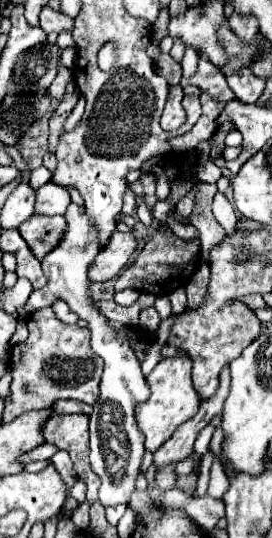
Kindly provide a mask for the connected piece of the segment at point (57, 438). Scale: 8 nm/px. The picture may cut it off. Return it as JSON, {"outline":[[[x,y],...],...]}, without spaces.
{"outline":[[[53,415],[43,427],[47,443],[53,443],[59,449],[65,449],[71,455],[73,469],[77,477],[87,485],[87,499],[97,501],[99,477],[91,471],[89,454],[89,416]]]}

